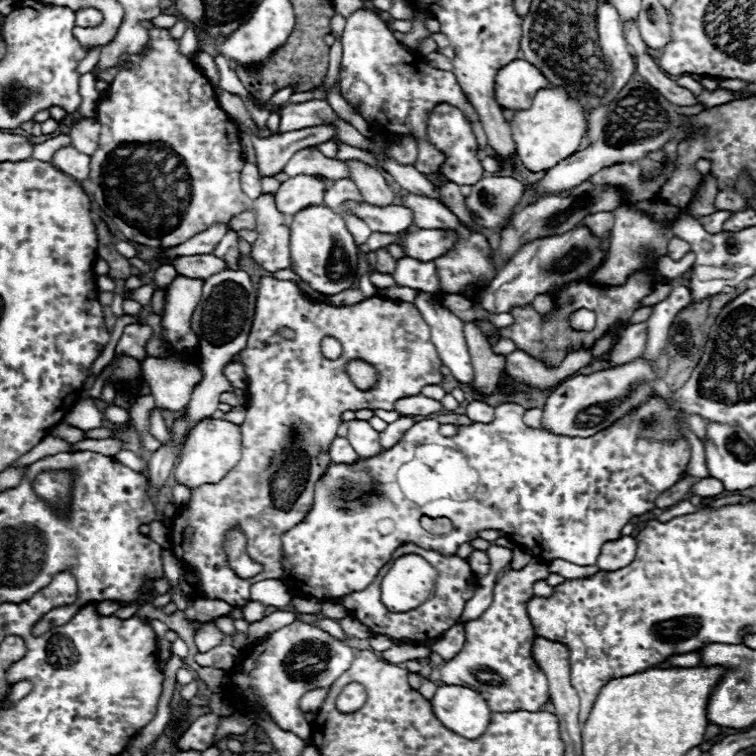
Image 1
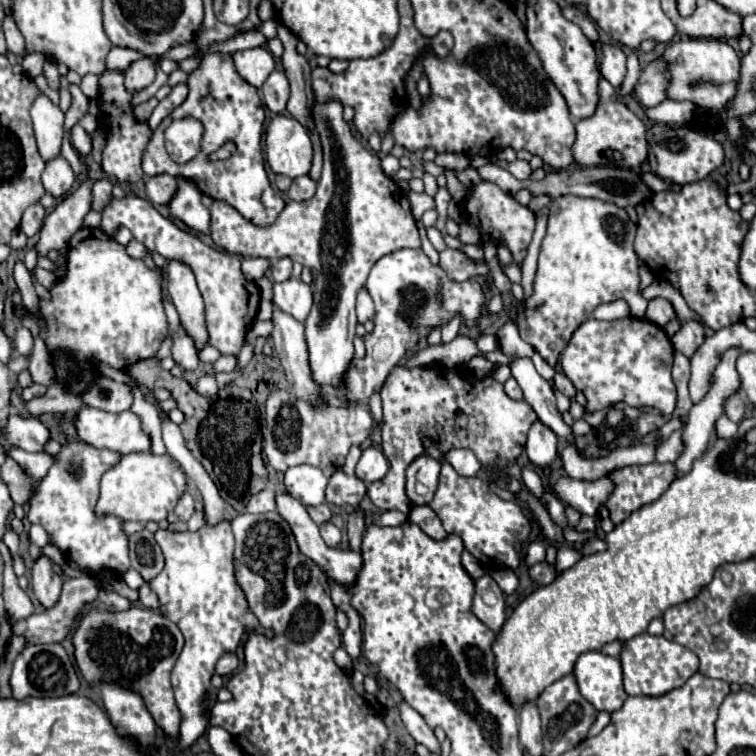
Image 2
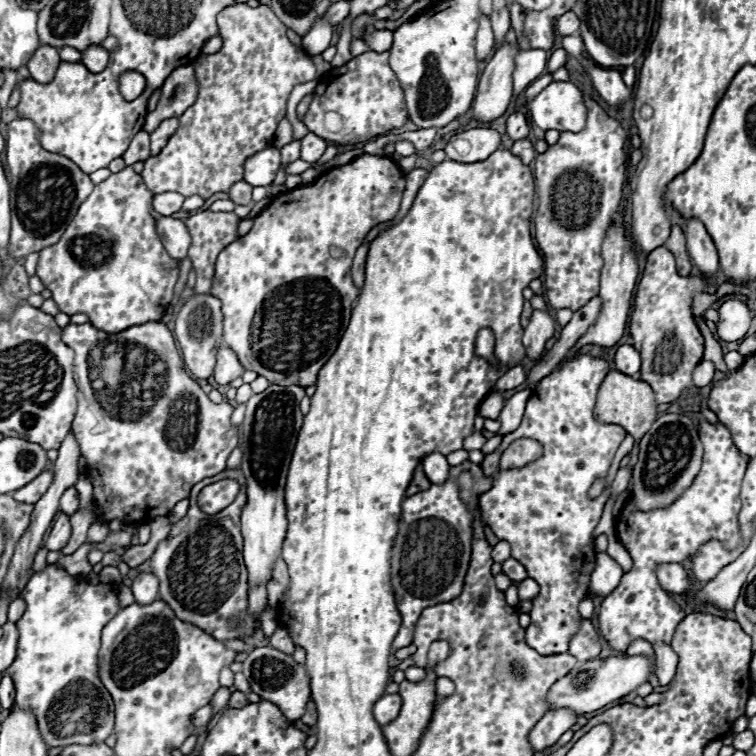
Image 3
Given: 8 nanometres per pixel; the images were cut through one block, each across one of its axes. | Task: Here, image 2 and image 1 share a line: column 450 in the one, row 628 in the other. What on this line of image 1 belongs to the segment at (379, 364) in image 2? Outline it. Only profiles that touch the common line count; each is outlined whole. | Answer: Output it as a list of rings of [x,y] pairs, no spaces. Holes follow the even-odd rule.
[[[294,620],[292,624],[270,634],[262,644],[256,644],[252,652],[246,652],[240,660],[240,666],[228,674],[230,692],[240,690],[244,694],[246,710],[252,710],[254,702],[250,692],[258,692],[264,700],[268,714],[276,720],[282,730],[294,732],[304,742],[310,738],[310,724],[302,716],[300,698],[312,688],[330,686],[342,672],[346,672],[352,664],[354,650],[344,642],[336,640],[328,632]]]

